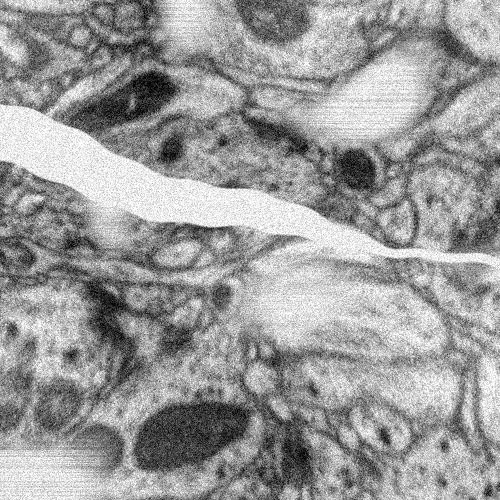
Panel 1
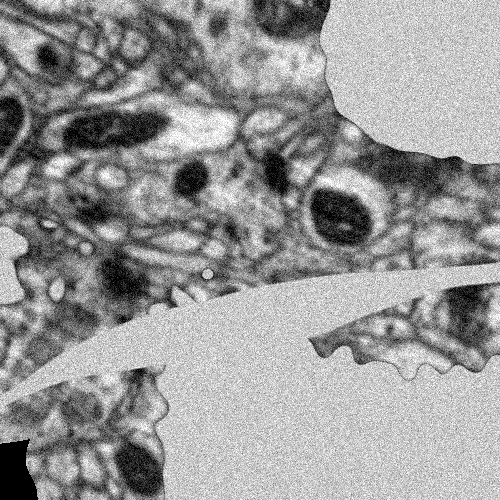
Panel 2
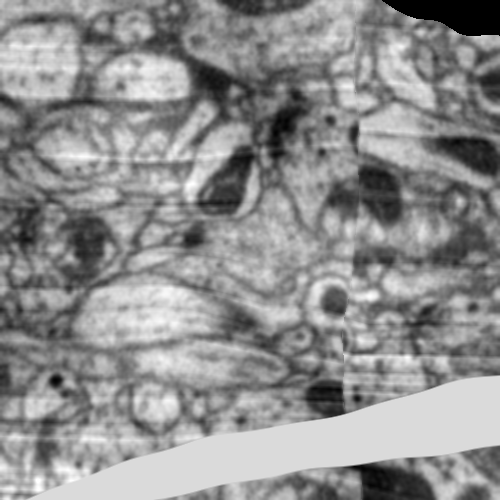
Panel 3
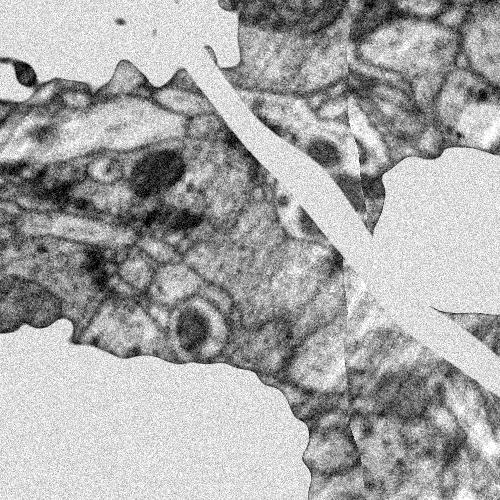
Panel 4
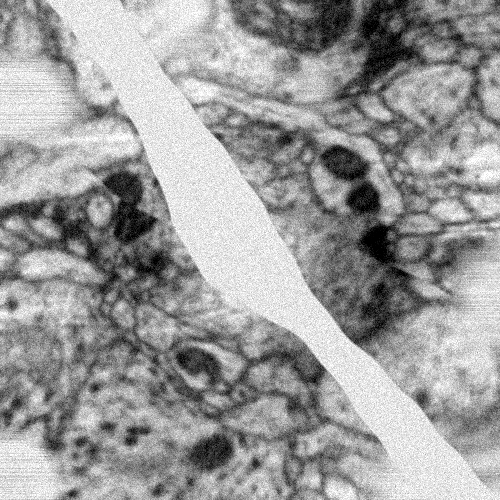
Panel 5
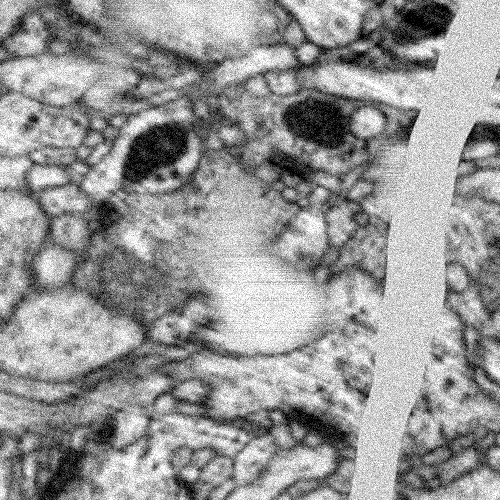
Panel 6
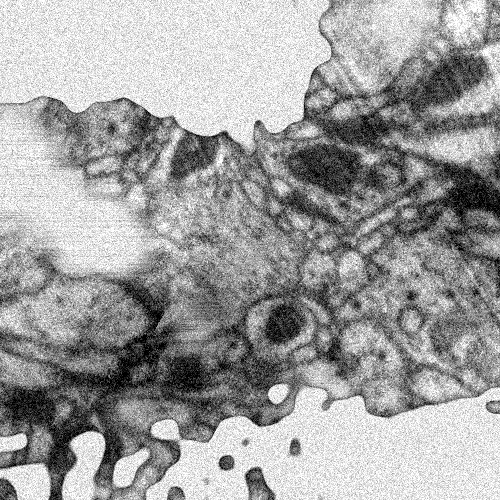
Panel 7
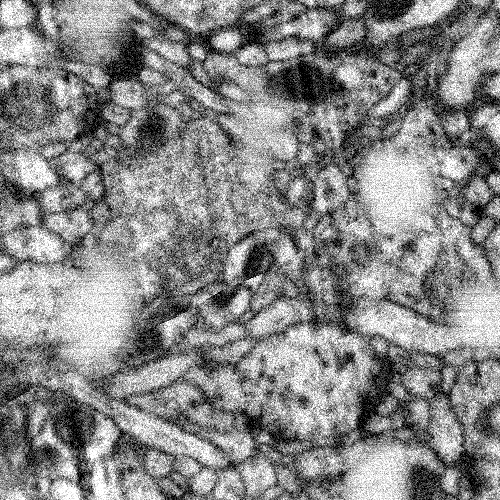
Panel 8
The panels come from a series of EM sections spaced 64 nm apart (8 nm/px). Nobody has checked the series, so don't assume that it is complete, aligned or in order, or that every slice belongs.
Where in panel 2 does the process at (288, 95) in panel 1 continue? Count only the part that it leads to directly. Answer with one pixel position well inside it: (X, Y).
(258, 122)

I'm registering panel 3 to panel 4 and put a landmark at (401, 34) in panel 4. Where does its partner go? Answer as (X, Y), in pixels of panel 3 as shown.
(141, 64)

